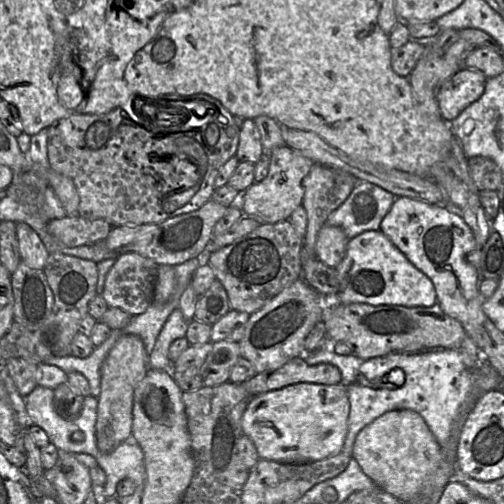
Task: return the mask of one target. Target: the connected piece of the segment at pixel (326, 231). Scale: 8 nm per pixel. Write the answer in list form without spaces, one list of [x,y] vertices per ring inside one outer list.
[[[324,224],[316,238],[317,258],[329,267],[337,267],[345,255],[349,240],[342,228]]]

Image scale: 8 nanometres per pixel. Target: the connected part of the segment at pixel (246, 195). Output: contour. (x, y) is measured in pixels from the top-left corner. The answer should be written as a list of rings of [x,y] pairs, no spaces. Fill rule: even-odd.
[[[287,146],[274,148],[269,152],[270,166],[267,176],[259,183],[254,182],[239,197],[236,203],[245,216],[255,219],[259,224],[275,224],[288,220],[293,211],[302,205],[303,180],[315,164]]]

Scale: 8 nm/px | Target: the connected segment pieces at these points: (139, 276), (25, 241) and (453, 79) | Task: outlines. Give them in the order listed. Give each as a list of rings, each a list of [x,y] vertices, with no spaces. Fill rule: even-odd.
[[[121,253],[106,275],[102,296],[111,308],[118,308],[137,316],[146,311],[153,302],[157,265],[153,260],[138,253]]]
[[[18,222],[16,235],[22,262],[30,268],[43,270],[50,254],[36,231],[28,224]]]
[[[461,67],[438,89],[436,98],[441,117],[450,122],[484,92],[487,78],[477,69]]]

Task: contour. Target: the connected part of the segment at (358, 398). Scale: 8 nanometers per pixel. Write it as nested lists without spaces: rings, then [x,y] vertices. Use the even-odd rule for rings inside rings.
[[[332,349],[307,352],[302,358],[308,365],[332,364],[339,368],[350,402],[347,434],[342,451],[352,457],[357,434],[382,414],[409,409],[422,416],[442,448],[456,432],[459,414],[472,386],[473,370],[463,363],[458,349],[435,349],[422,352],[393,352],[385,356],[362,359],[353,353],[339,355]]]

